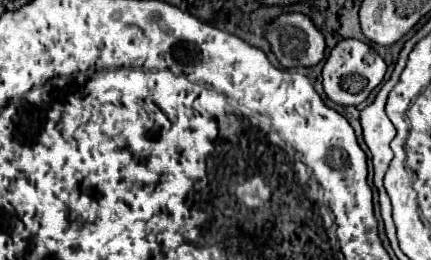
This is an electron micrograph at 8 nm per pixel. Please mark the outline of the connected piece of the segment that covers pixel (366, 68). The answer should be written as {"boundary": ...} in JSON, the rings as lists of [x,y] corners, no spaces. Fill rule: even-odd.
{"boundary":[[[342,40],[342,42],[338,42],[338,46],[330,52],[330,56],[328,56],[326,64],[324,64],[324,70],[322,70],[324,92],[326,92],[326,96],[328,96],[332,102],[336,102],[336,104],[340,104],[340,106],[358,106],[358,104],[362,104],[362,102],[368,98],[368,94],[382,82],[384,74],[386,74],[386,64],[384,64],[384,60],[382,60],[370,46],[366,46],[366,44],[360,42],[360,40]],[[356,74],[368,80],[366,88],[364,88],[362,92],[358,92],[358,94],[350,94],[350,92],[342,90],[342,78],[344,78],[344,76],[356,76]]]}

